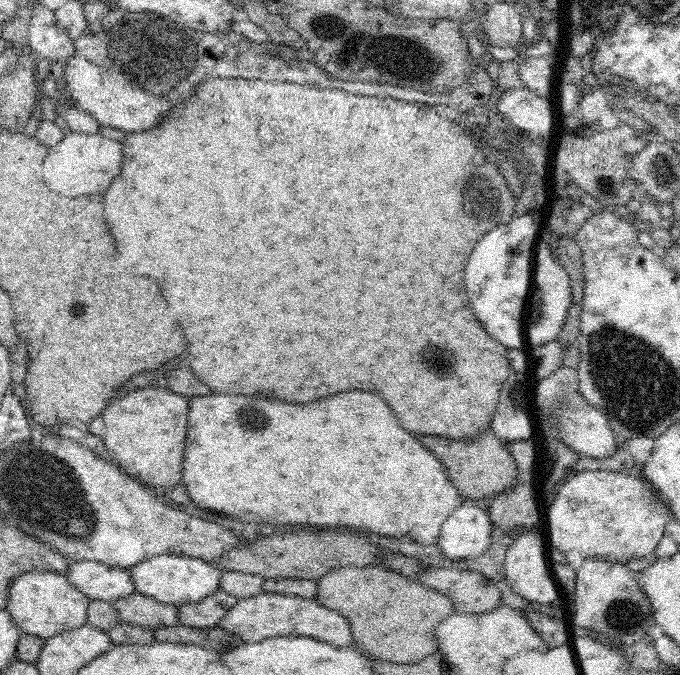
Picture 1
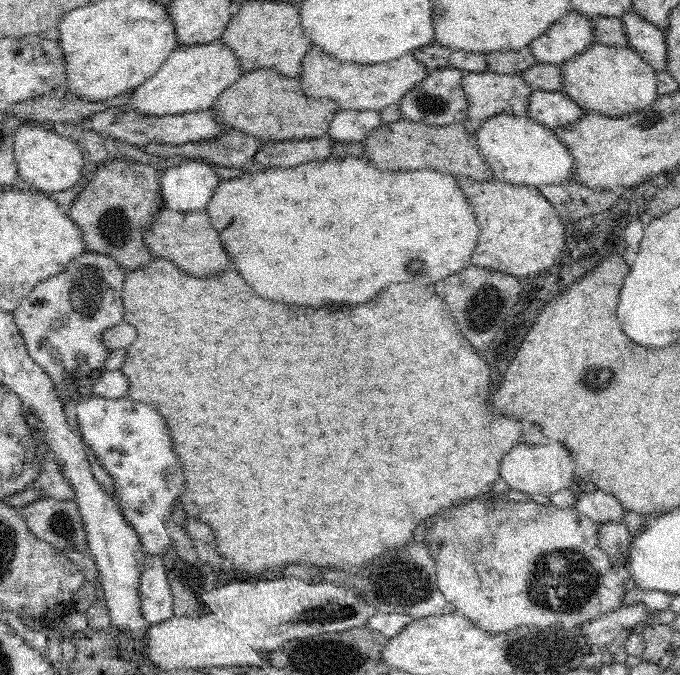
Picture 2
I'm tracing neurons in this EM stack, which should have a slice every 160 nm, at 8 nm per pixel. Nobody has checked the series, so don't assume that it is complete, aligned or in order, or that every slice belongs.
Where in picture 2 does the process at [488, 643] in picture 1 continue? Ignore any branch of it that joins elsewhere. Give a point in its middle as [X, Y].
[192, 76]

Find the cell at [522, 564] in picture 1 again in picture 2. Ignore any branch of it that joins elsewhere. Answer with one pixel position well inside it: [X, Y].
[52, 163]

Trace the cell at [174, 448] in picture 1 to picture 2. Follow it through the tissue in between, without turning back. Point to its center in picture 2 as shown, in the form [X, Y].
[521, 233]

